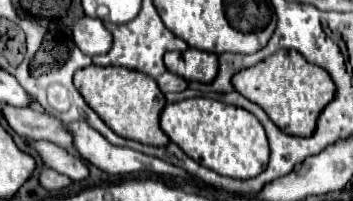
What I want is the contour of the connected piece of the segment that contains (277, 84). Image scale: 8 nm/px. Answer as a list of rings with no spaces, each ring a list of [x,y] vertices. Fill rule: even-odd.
[[[278,50],[256,66],[240,70],[234,74],[232,84],[244,98],[258,104],[282,132],[296,136],[312,136],[320,112],[336,94],[330,74],[324,68],[310,64],[296,50]]]

